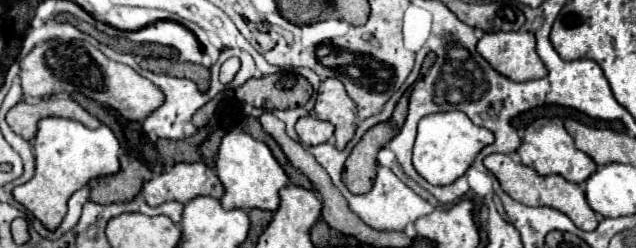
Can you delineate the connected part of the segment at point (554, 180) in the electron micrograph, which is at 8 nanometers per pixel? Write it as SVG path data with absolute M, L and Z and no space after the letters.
M490 154L484 158L484 166L498 178L500 182L500 188L510 196L514 198L516 202L520 204L526 204L526 206L550 206L554 210L560 210L562 214L566 214L580 230L594 230L598 226L598 218L596 218L596 212L588 206L586 198L584 198L584 190L580 184L574 184L574 182L568 182L564 180L562 176L540 176L538 172L534 172L532 168L512 160L508 164L508 156L506 154Z

